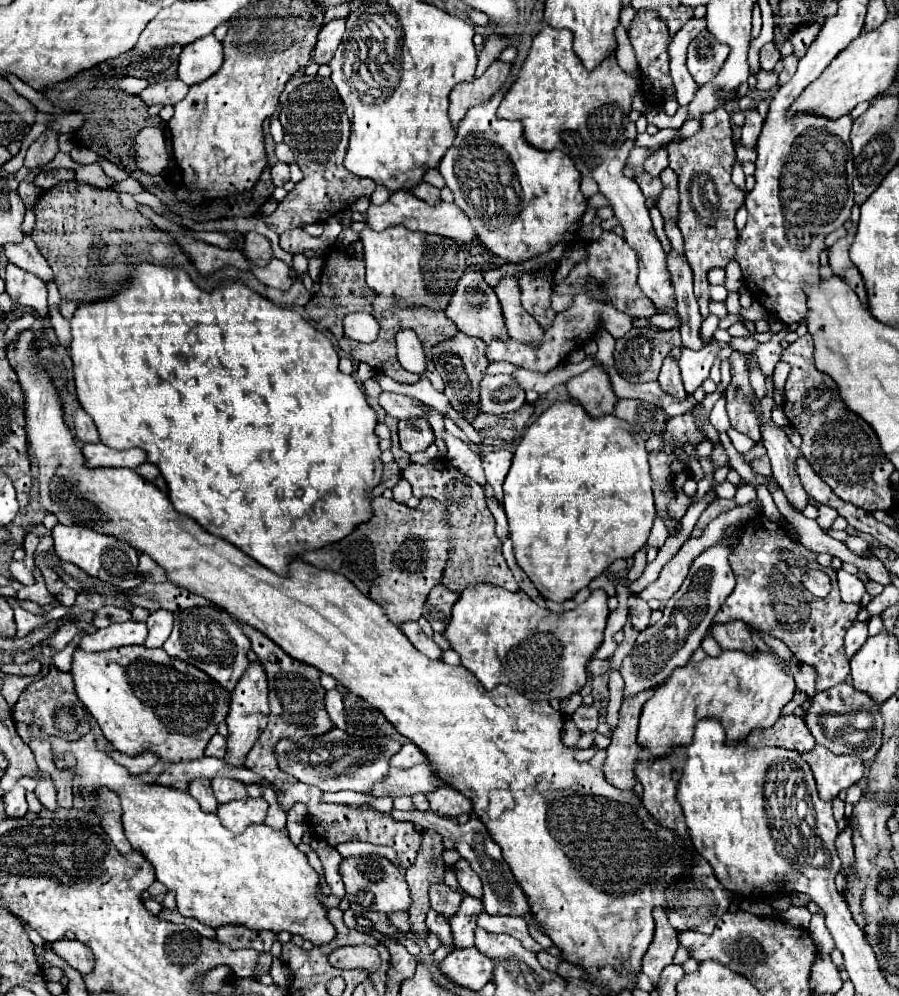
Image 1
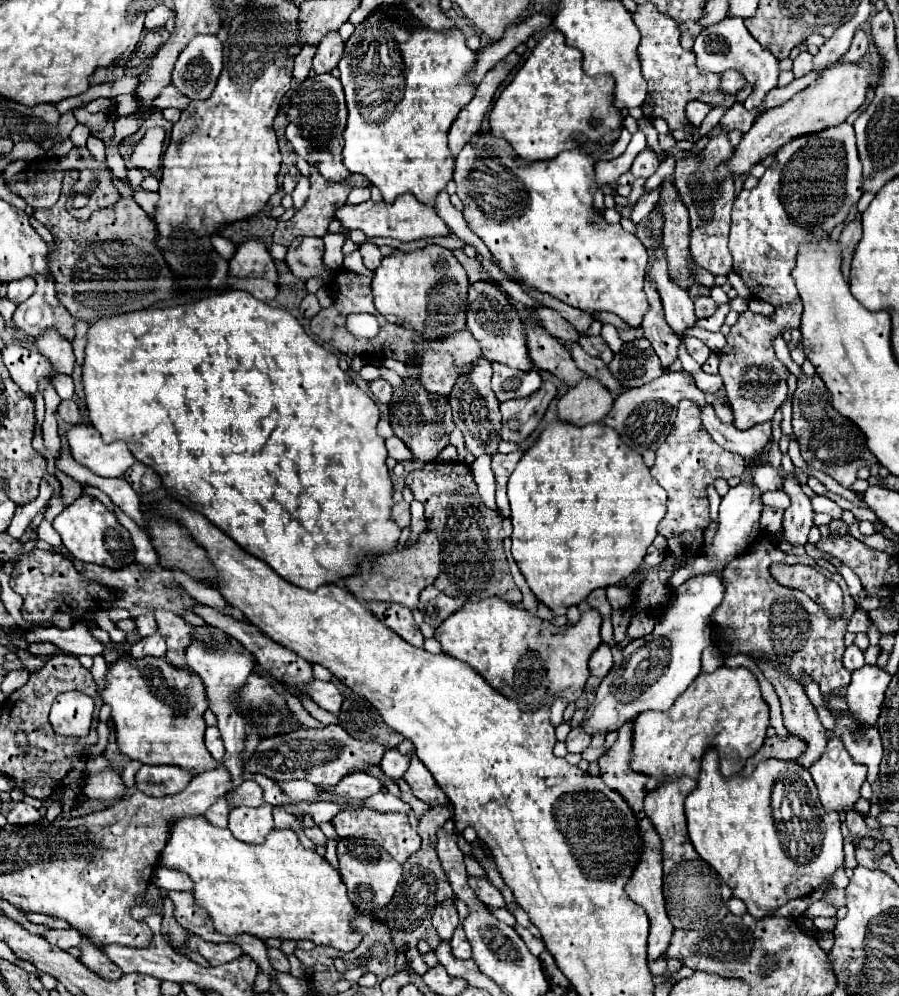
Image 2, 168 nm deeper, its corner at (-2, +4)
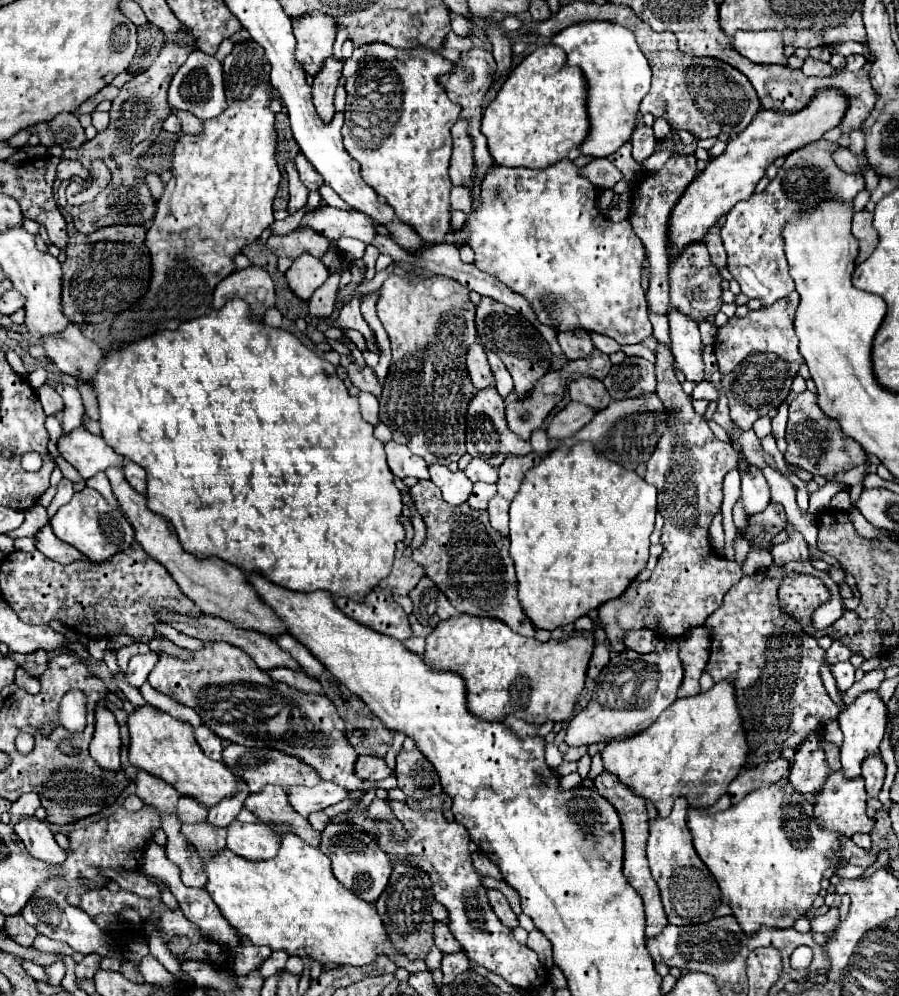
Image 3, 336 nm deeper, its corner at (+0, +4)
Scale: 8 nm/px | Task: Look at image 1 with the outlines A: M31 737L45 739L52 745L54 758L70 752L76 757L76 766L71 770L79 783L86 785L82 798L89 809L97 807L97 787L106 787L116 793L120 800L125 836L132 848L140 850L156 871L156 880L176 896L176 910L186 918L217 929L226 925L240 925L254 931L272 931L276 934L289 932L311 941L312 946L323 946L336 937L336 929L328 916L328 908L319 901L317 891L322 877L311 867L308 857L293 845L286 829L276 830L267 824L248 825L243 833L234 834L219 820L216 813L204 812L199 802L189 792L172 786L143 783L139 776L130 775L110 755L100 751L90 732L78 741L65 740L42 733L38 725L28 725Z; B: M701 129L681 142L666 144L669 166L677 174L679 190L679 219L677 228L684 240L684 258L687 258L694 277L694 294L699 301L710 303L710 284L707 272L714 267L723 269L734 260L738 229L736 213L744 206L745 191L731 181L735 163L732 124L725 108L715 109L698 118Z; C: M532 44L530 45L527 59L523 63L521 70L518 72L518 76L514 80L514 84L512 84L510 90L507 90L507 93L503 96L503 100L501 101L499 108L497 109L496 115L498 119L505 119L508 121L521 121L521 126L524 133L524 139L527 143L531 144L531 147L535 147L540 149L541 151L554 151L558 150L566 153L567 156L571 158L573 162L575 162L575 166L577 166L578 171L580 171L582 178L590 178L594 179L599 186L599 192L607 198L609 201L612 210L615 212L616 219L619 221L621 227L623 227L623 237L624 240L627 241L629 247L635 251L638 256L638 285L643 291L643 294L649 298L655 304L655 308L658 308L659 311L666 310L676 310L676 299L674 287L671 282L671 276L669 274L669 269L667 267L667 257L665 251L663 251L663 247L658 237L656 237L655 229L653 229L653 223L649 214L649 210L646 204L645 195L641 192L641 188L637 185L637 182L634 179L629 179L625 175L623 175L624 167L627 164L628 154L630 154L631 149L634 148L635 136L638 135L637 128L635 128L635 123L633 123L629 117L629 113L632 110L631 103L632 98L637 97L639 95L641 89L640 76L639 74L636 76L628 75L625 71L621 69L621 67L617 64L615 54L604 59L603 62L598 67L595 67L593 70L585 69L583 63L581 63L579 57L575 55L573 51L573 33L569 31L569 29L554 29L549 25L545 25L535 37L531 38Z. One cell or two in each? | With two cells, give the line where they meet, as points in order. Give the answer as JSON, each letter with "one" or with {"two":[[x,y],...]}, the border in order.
{"A":"one","B":"one","C":"one"}

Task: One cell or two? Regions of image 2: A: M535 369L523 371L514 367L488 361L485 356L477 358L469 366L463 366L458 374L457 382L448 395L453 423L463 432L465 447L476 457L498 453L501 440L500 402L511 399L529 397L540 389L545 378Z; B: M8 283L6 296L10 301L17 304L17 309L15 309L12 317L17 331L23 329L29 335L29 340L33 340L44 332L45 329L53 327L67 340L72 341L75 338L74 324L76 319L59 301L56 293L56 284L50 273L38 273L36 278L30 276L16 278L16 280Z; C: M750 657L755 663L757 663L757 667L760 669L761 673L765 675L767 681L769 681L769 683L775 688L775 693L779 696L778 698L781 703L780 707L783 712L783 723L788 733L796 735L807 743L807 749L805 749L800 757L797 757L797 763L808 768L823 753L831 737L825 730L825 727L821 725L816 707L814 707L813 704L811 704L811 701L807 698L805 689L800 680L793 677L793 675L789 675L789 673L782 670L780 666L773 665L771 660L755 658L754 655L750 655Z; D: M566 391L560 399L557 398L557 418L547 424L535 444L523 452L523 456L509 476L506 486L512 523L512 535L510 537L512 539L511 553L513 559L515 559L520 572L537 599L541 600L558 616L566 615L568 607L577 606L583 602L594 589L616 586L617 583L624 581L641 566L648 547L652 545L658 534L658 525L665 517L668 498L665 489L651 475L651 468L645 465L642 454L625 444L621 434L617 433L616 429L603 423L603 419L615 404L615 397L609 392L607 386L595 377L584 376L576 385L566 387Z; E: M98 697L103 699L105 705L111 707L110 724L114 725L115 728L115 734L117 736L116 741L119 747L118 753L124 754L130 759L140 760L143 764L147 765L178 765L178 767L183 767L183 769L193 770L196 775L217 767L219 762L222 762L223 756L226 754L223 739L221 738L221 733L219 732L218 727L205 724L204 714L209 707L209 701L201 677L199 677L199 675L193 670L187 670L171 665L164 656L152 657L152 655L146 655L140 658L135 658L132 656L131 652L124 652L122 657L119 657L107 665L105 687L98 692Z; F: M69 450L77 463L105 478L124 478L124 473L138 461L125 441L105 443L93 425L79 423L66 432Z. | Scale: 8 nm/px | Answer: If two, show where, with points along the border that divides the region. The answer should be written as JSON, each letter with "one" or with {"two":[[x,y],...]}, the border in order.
{"A":{"two":[[492,362],[490,364],[490,384],[494,395],[500,401]]},"B":{"two":[[36,278],[33,292],[17,304]]},"C":"one","D":{"two":[[557,418],[568,420],[577,425],[602,422]]},"E":{"two":[[207,725],[203,735],[204,745],[218,762]]},"F":"one"}

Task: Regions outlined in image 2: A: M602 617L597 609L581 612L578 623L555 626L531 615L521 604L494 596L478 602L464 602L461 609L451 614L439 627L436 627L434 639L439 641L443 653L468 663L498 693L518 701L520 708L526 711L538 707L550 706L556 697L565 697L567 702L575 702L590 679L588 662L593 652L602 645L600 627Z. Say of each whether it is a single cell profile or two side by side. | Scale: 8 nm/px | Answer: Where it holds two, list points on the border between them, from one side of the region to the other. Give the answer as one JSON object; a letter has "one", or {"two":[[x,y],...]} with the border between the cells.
{"A":"one"}

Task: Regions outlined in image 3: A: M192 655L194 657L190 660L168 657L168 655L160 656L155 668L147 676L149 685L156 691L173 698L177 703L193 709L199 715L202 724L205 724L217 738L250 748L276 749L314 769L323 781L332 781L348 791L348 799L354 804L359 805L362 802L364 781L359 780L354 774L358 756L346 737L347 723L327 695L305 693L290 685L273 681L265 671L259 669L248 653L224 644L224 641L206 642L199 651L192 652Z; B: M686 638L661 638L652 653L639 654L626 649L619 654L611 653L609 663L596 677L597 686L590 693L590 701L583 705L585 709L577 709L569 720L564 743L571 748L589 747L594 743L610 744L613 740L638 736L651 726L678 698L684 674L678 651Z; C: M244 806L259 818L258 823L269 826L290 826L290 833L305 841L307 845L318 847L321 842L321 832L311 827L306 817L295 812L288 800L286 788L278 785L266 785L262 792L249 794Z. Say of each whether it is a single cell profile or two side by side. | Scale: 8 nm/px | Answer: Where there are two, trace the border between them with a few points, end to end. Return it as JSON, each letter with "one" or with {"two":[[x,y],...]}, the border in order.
{"A":"one","B":"one","C":"one"}

